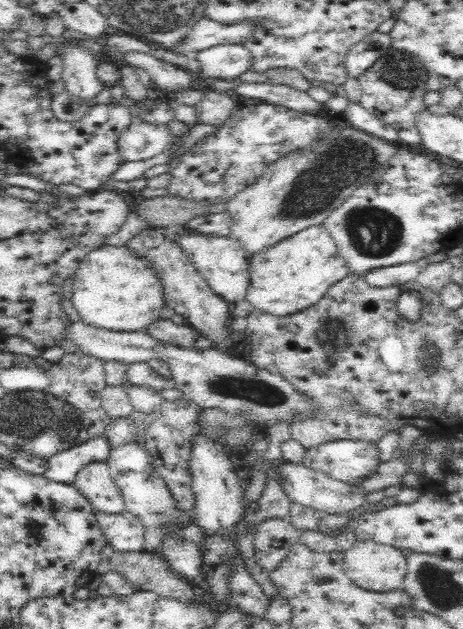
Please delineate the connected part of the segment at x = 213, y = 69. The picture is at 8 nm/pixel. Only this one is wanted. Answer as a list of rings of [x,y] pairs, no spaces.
[[[218,44],[196,54],[204,78],[233,80],[248,72],[252,55],[240,44]]]

